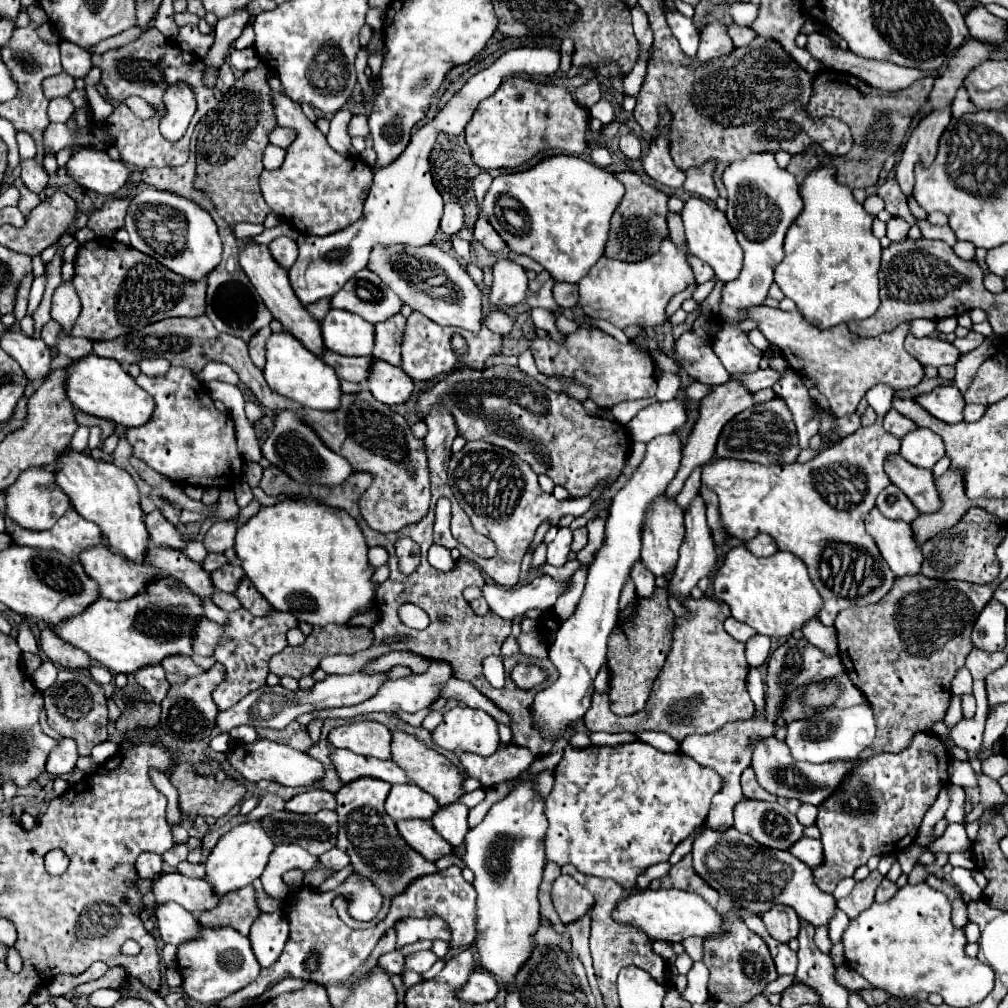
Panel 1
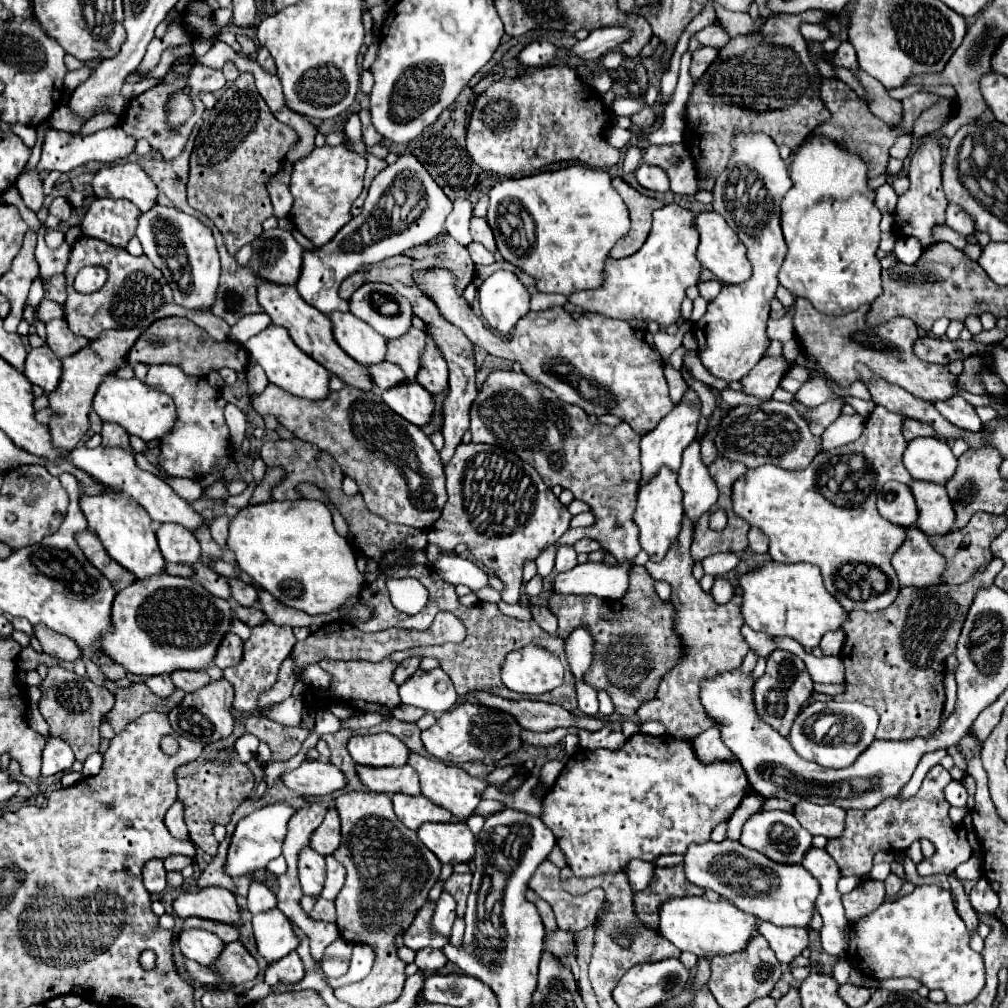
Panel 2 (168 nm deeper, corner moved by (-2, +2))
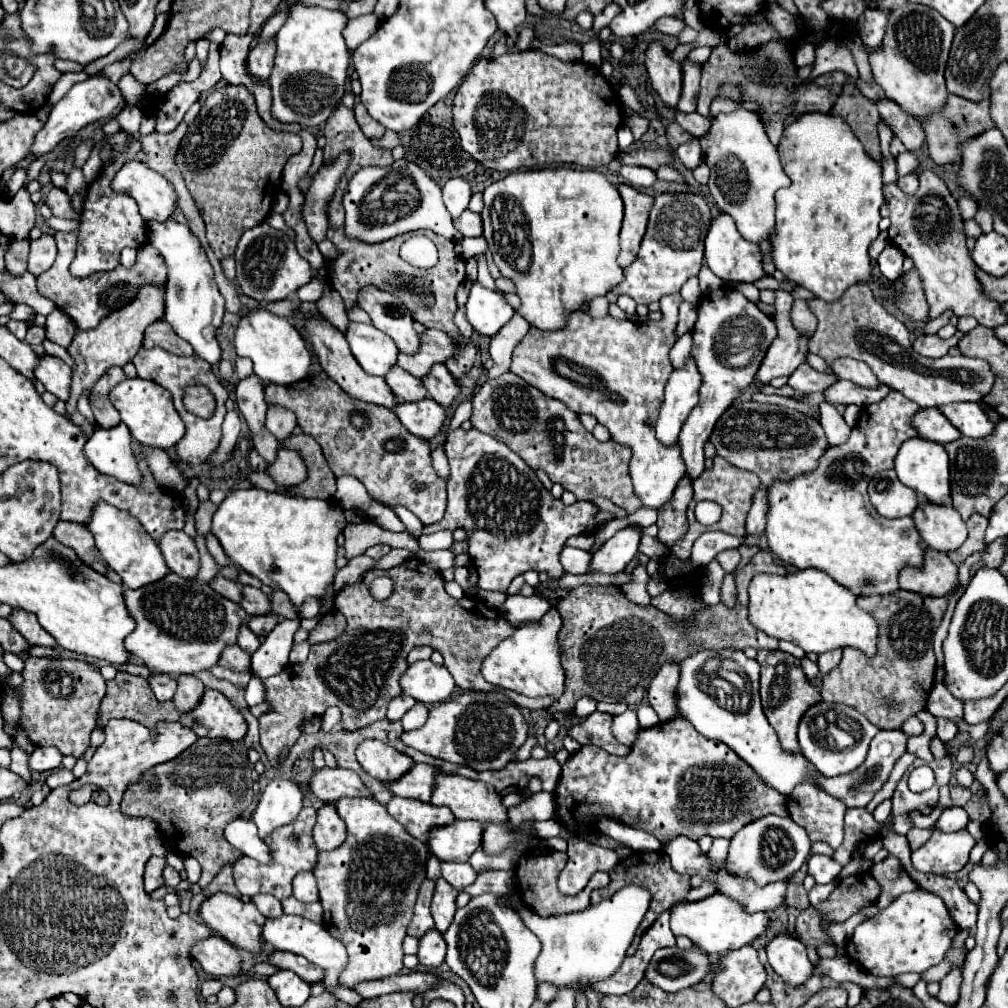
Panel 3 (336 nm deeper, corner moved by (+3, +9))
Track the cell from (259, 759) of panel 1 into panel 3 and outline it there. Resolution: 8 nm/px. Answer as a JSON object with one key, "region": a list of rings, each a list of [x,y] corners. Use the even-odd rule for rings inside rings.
{"region":[[[324,767],[322,771],[316,771],[310,789],[322,803],[338,803],[338,799],[344,797],[372,797],[362,779],[354,771],[342,767]]]}

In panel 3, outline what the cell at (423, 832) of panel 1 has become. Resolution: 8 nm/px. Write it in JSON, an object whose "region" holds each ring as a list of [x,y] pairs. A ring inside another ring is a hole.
{"region":[[[454,821],[448,827],[436,827],[430,831],[430,851],[440,861],[468,863],[470,855],[482,845],[482,823]]]}

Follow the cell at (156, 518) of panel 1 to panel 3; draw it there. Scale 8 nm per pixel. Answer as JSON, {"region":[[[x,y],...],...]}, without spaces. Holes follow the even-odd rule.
{"region":[[[168,531],[160,541],[160,551],[172,573],[184,579],[196,579],[200,569],[198,549],[194,539],[190,539],[184,531]]]}

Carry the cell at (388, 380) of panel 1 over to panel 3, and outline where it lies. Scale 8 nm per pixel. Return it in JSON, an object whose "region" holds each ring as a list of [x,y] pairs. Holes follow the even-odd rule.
{"region":[[[424,399],[418,403],[400,403],[392,411],[412,435],[426,441],[434,439],[446,421],[444,407],[434,403],[432,399]]]}

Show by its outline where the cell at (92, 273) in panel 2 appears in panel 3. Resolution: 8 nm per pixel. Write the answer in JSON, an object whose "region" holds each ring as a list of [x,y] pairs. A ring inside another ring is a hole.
{"region":[[[136,135],[134,143],[130,143],[130,151],[126,151],[126,155],[122,155],[122,159],[114,159],[114,163],[110,163],[110,167],[104,167],[102,175],[98,179],[94,179],[94,183],[90,183],[86,199],[84,199],[84,213],[80,217],[80,227],[78,227],[78,249],[76,249],[74,261],[70,265],[70,273],[74,273],[74,277],[88,277],[98,271],[110,271],[110,269],[118,267],[120,251],[124,247],[142,247],[148,243],[146,221],[140,217],[138,205],[134,203],[134,199],[130,195],[116,193],[110,187],[110,183],[112,183],[116,171],[120,171],[122,163],[134,161],[138,151],[140,151],[140,143],[138,143],[138,135]]]}

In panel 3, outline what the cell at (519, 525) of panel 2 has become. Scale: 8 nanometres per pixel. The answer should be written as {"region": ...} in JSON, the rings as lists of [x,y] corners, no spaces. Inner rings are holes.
{"region":[[[454,429],[448,433],[446,439],[446,457],[450,463],[450,479],[448,479],[448,507],[442,521],[424,527],[422,535],[432,535],[442,529],[466,529],[468,541],[470,541],[470,559],[472,565],[478,571],[478,587],[488,591],[500,591],[506,593],[512,579],[516,575],[522,575],[526,571],[538,571],[548,573],[550,581],[558,581],[566,571],[560,563],[560,553],[566,547],[566,541],[574,535],[594,535],[598,529],[596,513],[600,511],[590,501],[576,501],[574,505],[564,505],[560,499],[556,499],[534,475],[534,469],[530,469],[514,451],[510,451],[504,443],[498,439],[492,439],[490,435],[470,429],[464,431]]]}

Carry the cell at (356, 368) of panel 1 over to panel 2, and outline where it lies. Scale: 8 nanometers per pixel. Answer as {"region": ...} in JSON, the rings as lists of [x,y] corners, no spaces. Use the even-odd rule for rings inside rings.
{"region":[[[379,362],[375,366],[367,366],[367,372],[371,376],[371,382],[377,384],[379,390],[387,390],[405,380],[403,370],[399,370],[399,366],[391,362]]]}

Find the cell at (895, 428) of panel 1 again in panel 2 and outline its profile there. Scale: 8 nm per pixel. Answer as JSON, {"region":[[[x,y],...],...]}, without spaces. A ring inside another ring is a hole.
{"region":[[[903,420],[901,432],[907,438],[907,442],[917,438],[917,436],[935,436],[933,428],[929,424],[925,424],[925,422],[919,422],[919,420]]]}

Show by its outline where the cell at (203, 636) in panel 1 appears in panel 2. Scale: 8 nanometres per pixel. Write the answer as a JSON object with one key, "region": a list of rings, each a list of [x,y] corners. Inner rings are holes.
{"region":[[[225,634],[223,642],[219,644],[219,650],[215,652],[213,662],[219,668],[227,668],[227,666],[235,666],[243,656],[243,640],[235,634]]]}

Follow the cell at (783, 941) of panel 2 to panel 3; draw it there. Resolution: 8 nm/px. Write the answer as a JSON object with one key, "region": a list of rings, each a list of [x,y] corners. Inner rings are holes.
{"region":[[[780,933],[768,943],[766,955],[770,967],[790,987],[798,987],[814,975],[814,967],[806,955],[806,947],[788,933]]]}

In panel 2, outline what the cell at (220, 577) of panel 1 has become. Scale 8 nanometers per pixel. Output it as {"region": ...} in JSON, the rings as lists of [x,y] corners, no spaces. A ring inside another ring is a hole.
{"region":[[[229,578],[229,588],[231,588],[231,596],[237,604],[241,606],[253,606],[257,600],[257,590],[253,584],[247,584],[239,578]]]}

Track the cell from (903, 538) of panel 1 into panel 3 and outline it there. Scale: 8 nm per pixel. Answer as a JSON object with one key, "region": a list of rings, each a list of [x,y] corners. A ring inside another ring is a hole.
{"region":[[[926,549],[924,555],[924,567],[922,569],[912,569],[906,567],[900,571],[900,589],[904,591],[914,591],[918,595],[926,595],[926,597],[942,597],[942,595],[950,595],[958,585],[958,567],[948,559],[948,555]]]}

